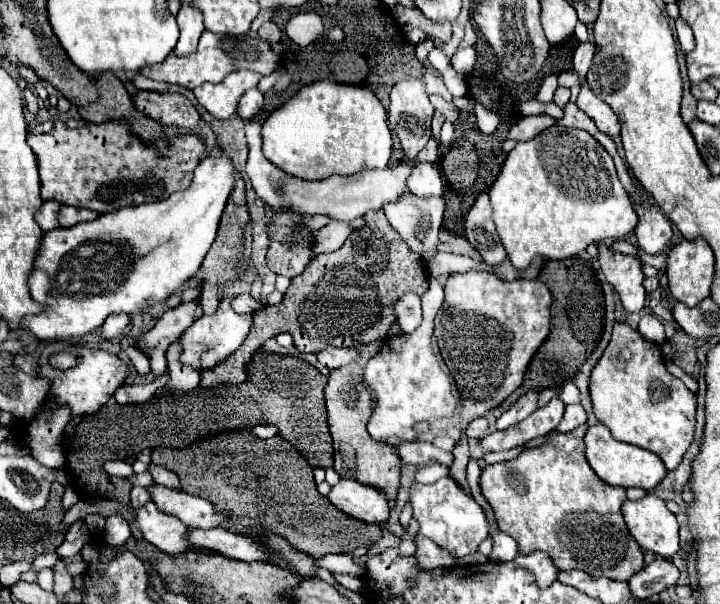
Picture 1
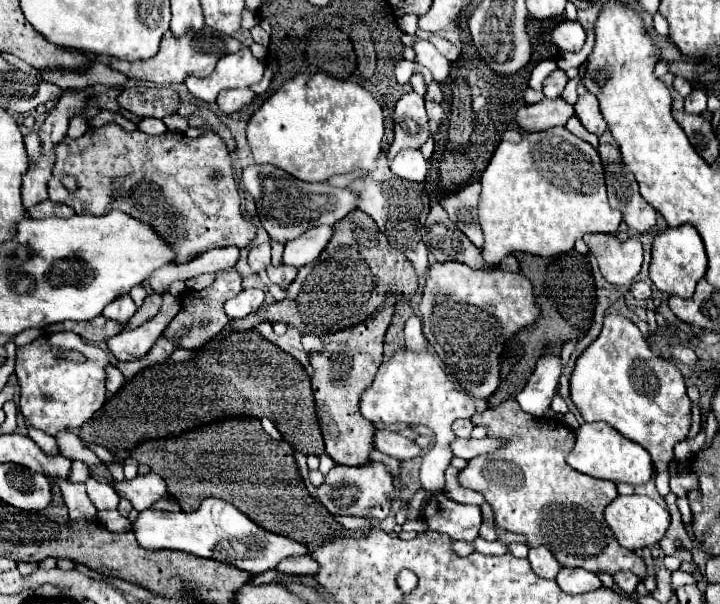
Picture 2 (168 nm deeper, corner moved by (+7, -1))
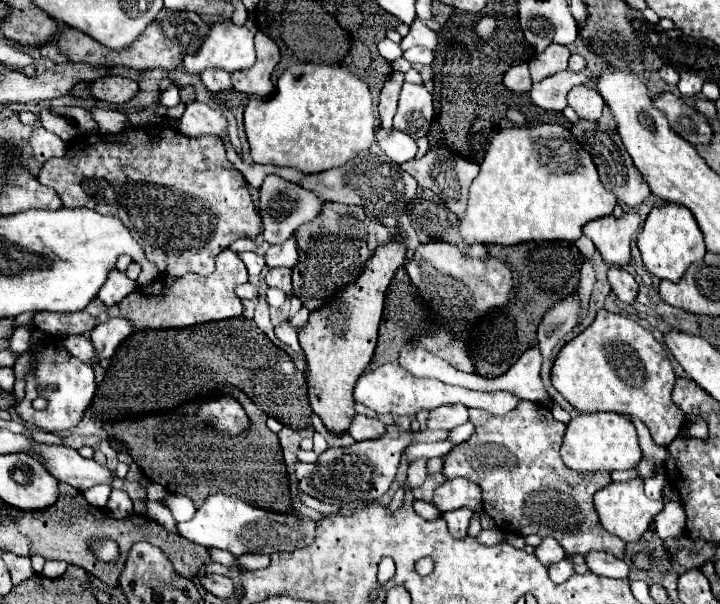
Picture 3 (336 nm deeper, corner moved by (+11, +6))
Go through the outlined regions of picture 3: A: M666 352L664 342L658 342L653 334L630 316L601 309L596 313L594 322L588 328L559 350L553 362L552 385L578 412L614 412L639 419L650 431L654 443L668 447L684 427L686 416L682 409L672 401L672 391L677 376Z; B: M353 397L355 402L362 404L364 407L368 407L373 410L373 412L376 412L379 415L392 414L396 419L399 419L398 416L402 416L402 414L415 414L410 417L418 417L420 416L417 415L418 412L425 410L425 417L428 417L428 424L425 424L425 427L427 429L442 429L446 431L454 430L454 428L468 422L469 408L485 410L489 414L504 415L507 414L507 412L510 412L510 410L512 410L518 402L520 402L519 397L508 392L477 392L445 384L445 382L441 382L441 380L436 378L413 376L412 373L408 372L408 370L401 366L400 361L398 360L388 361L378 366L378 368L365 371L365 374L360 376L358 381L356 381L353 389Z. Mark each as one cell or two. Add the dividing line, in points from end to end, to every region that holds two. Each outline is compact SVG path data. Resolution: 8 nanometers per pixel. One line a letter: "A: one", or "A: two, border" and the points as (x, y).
A: one
B: two, border (467, 409), (461, 403), (444, 403), (426, 414)

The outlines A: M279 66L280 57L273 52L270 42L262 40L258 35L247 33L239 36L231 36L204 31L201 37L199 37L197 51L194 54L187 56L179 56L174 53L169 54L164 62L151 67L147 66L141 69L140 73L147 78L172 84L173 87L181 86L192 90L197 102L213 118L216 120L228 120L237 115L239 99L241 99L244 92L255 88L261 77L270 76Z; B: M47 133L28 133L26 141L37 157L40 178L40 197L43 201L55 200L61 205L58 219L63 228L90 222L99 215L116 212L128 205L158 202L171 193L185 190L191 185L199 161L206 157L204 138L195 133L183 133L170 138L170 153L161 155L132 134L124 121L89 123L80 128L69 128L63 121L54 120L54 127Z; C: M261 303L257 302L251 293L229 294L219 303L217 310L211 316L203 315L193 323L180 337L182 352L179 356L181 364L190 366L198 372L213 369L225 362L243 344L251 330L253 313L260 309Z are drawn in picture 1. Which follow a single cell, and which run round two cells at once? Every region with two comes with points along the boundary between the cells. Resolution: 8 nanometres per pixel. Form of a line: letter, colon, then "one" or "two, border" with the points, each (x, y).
A: two, border (261, 76), (255, 71), (237, 69), (220, 81), (204, 82), (192, 90)
B: two, border (61, 205), (87, 208), (100, 214)
C: two, border (238, 295), (232, 301), (232, 307), (240, 312), (252, 313)

